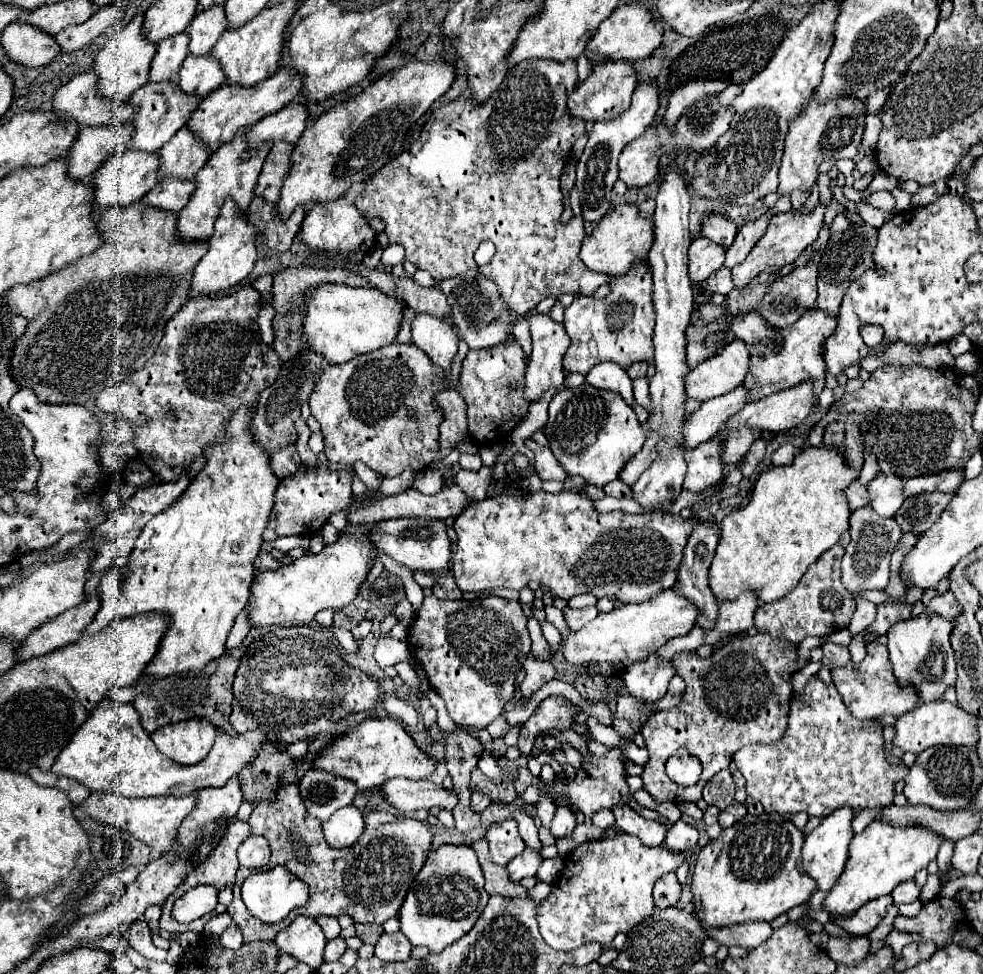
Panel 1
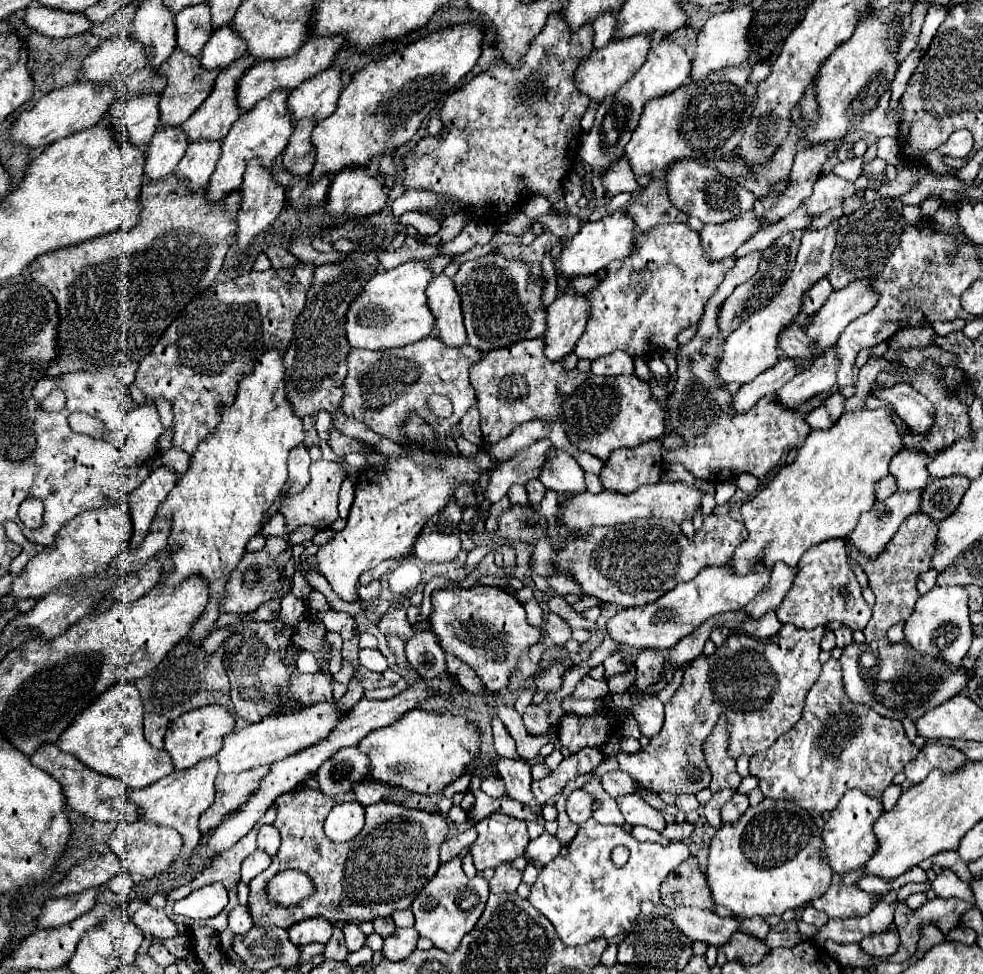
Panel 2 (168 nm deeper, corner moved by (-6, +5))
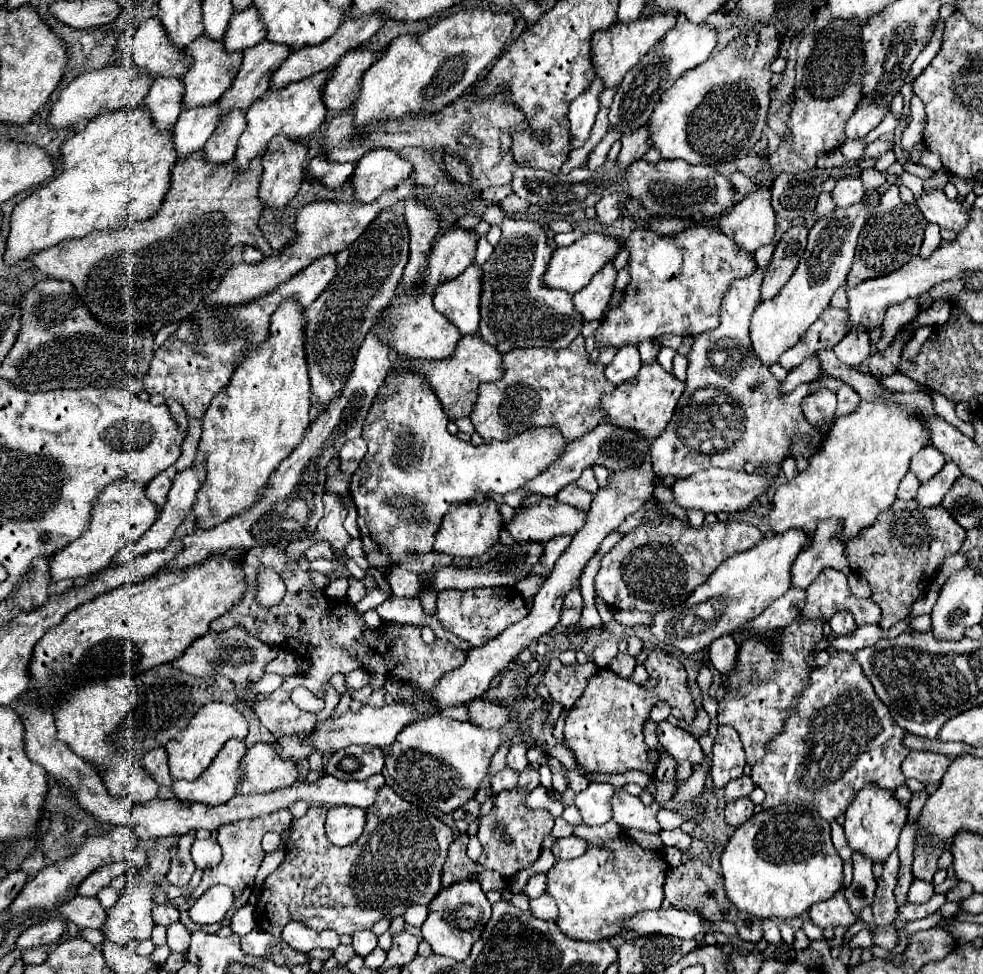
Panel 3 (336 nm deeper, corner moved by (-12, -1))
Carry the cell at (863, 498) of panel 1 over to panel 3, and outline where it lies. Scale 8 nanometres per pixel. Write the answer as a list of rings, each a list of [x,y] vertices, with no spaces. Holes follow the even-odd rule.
[[[909,472],[909,474],[901,480],[901,484],[899,484],[897,498],[901,498],[901,500],[911,500],[911,498],[915,496],[915,492],[919,490],[919,486],[921,486],[921,482],[915,478],[915,474]]]

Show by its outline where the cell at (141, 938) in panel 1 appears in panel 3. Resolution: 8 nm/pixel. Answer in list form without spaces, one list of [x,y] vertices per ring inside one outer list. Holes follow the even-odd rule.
[[[169,904],[169,906],[155,906],[153,908],[153,920],[159,926],[169,926],[173,922],[179,922],[179,910],[173,904]]]

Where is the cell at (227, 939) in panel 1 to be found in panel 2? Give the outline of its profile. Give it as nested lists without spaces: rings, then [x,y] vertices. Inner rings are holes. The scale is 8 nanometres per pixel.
[[[237,906],[229,912],[229,928],[233,932],[233,936],[245,936],[249,932],[249,928],[253,928],[251,922],[251,914],[247,910],[247,906]]]

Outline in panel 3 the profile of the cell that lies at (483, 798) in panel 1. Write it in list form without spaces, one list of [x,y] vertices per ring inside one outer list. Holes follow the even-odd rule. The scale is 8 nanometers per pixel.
[[[505,766],[505,768],[499,770],[499,772],[493,776],[493,780],[491,780],[491,784],[493,784],[493,794],[497,794],[497,792],[501,792],[501,790],[511,790],[511,788],[515,788],[517,780],[519,780],[519,774],[517,774],[517,772],[511,772],[511,768]]]

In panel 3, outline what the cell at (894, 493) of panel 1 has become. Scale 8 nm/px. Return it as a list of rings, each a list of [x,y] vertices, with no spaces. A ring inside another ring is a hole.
[[[925,446],[919,454],[913,456],[911,460],[911,472],[921,480],[933,478],[941,468],[945,466],[945,456],[941,452],[935,452],[935,448]]]

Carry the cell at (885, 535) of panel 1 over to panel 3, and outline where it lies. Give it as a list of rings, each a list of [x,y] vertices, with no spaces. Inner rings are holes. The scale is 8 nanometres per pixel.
[[[947,462],[937,476],[933,476],[931,480],[927,480],[927,484],[921,484],[915,500],[919,502],[919,506],[939,504],[939,502],[943,500],[943,496],[947,494],[947,490],[953,486],[953,482],[955,482],[959,476],[961,476],[959,466]]]

